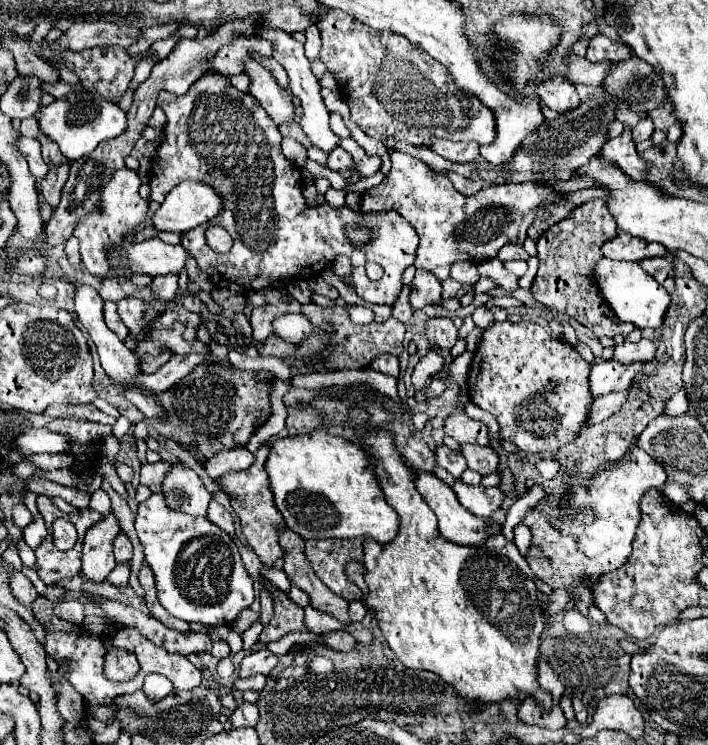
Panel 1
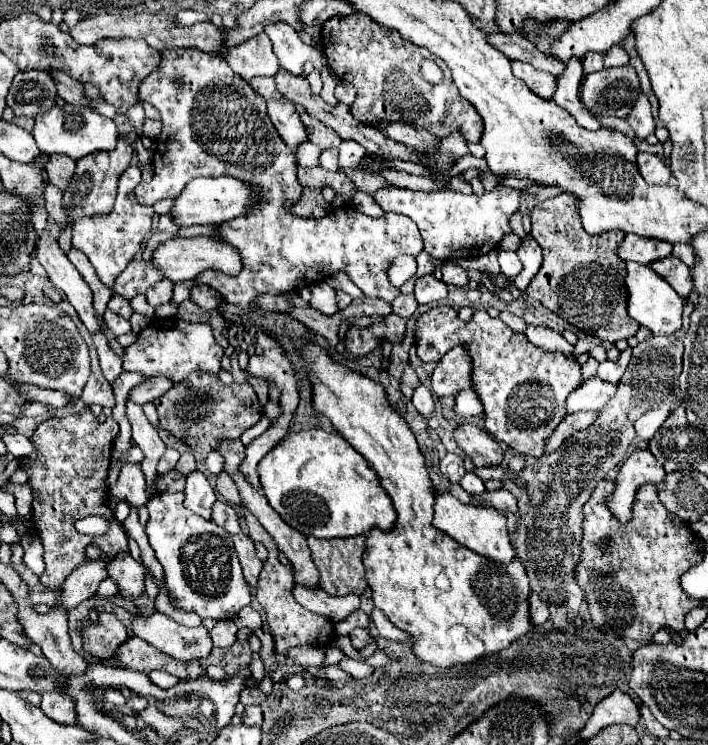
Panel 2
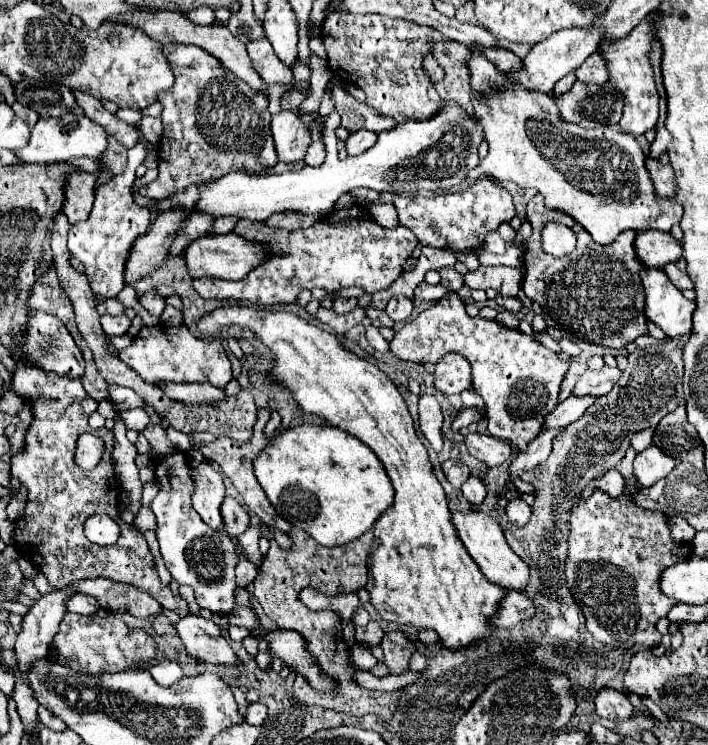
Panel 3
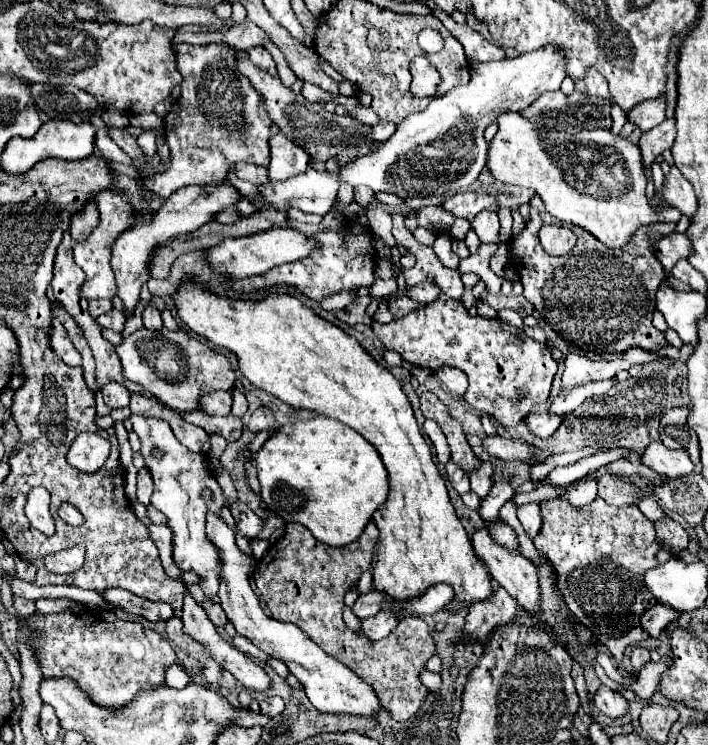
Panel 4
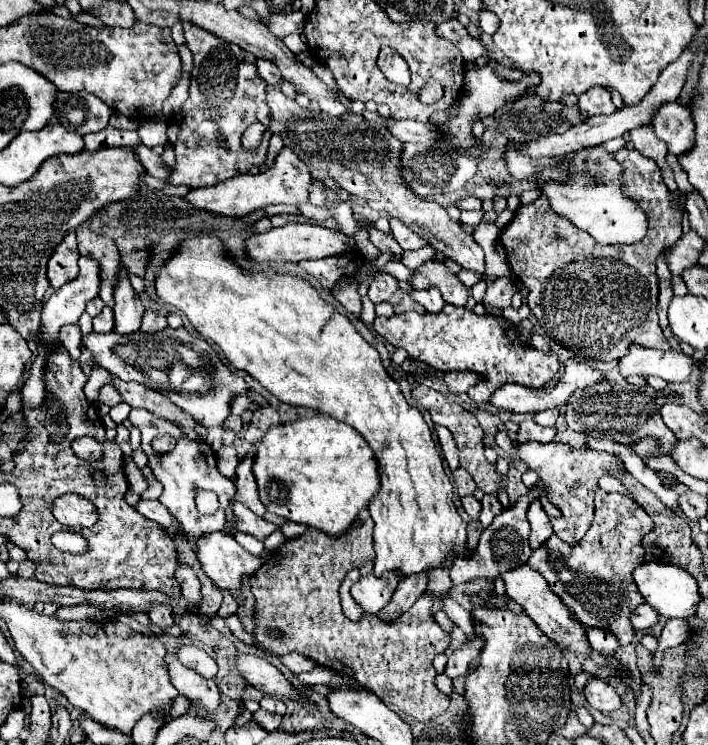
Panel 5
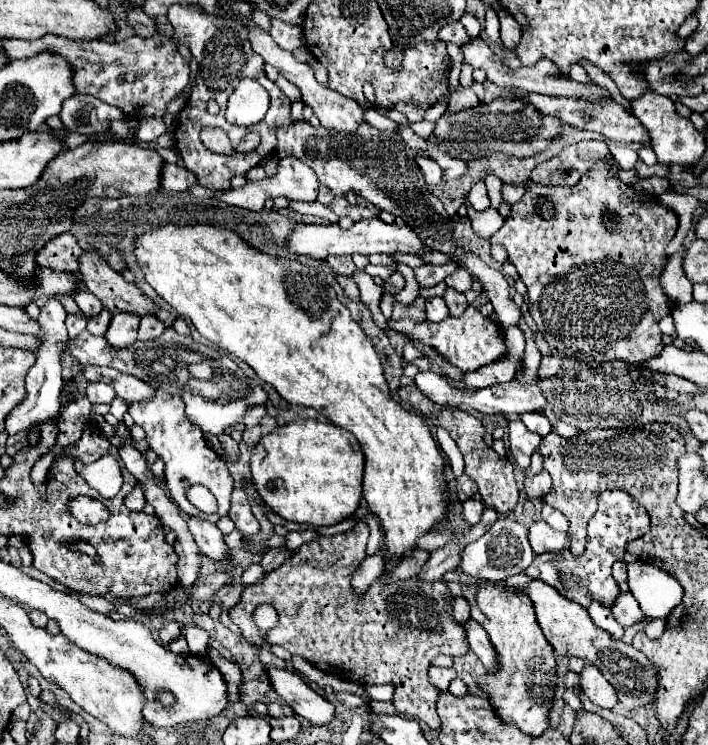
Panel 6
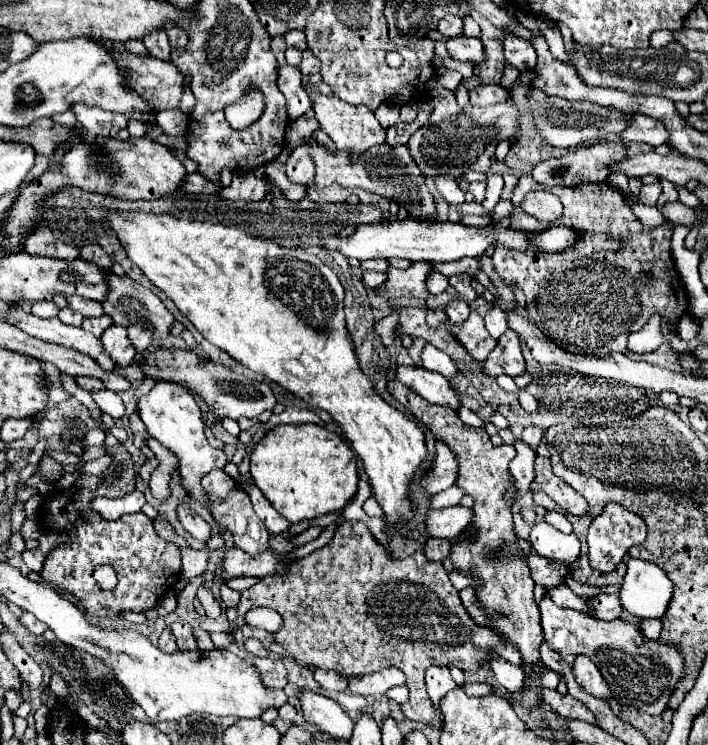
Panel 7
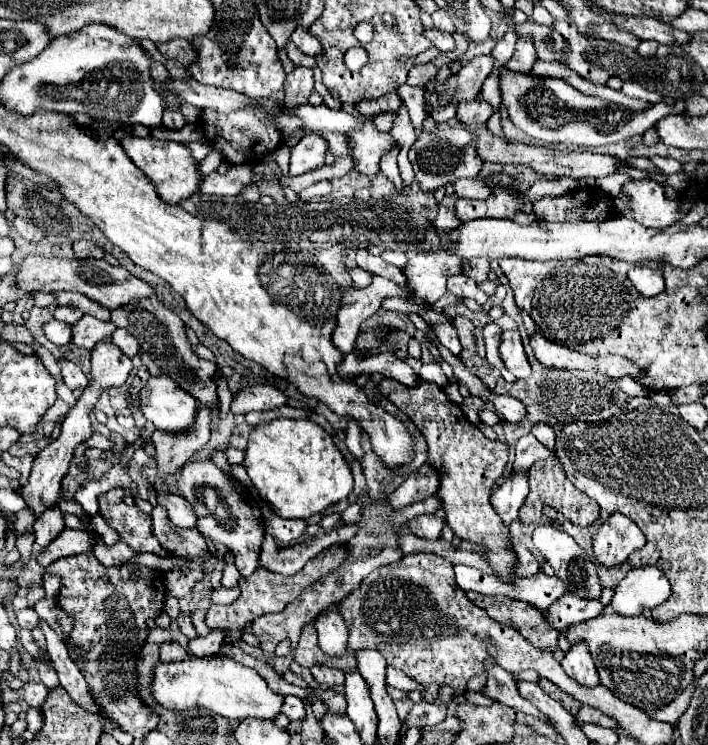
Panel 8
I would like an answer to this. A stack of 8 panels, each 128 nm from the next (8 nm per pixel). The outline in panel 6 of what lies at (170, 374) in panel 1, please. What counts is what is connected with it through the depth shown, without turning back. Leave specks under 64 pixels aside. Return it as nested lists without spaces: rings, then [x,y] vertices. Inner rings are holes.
[[[90,382],[88,388],[86,388],[86,396],[92,404],[110,404],[112,398],[116,396],[114,388],[108,386],[108,384],[102,384],[102,382]]]

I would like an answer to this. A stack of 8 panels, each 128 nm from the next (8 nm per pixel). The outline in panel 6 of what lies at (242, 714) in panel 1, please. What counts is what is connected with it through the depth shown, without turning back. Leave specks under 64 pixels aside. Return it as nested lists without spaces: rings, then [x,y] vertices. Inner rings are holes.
[[[278,702],[268,704],[268,712],[270,712],[270,716],[274,716],[274,718],[282,718],[282,716],[294,716],[294,710],[292,710],[288,704],[278,704]]]

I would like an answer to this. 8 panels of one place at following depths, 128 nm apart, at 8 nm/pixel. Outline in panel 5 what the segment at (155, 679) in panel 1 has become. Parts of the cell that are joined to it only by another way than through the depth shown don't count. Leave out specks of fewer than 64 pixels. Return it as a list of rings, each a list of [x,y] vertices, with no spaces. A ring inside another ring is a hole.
[[[166,654],[164,662],[168,666],[172,686],[192,702],[192,708],[204,710],[206,714],[218,710],[220,688],[216,686],[214,678],[202,678],[198,672],[186,668],[180,664],[176,654]]]

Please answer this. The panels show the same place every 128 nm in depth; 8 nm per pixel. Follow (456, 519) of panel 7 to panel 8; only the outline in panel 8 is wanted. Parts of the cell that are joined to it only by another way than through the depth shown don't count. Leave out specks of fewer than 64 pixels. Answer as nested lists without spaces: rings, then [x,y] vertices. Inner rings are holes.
[[[434,514],[418,516],[418,518],[412,518],[412,520],[408,522],[410,532],[416,534],[418,538],[426,538],[426,540],[436,540],[436,538],[440,538],[442,526],[444,526],[444,520],[436,518]]]

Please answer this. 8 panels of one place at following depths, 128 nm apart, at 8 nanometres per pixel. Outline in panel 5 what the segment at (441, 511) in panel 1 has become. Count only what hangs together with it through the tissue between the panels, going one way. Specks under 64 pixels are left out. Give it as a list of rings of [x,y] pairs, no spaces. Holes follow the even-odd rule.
[[[518,566],[518,568],[512,568],[508,570],[506,574],[500,576],[504,582],[506,582],[506,594],[516,600],[524,610],[526,614],[538,624],[538,628],[558,646],[558,648],[566,648],[574,654],[590,654],[592,652],[592,646],[588,642],[588,636],[586,636],[586,626],[582,622],[576,620],[576,616],[572,614],[572,610],[568,610],[568,606],[564,606],[564,602],[560,602],[560,596],[556,596],[550,588],[548,588],[548,582],[536,572],[532,570],[530,566]]]

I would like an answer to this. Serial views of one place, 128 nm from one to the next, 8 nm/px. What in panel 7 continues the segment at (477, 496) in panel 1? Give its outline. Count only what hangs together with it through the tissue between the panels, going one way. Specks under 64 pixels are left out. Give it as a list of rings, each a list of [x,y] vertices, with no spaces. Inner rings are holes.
[[[540,522],[530,530],[530,544],[534,552],[548,560],[564,562],[568,572],[572,574],[572,566],[580,558],[580,542],[576,534],[562,534],[548,522]]]

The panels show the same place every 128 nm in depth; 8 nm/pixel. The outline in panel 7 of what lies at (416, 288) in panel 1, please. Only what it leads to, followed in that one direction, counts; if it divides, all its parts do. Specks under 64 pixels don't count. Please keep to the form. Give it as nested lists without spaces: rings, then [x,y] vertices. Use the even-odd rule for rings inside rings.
[[[428,310],[428,316],[426,316],[428,326],[438,328],[438,326],[442,326],[446,320],[448,320],[448,318],[446,318],[446,312],[444,312],[444,310]]]

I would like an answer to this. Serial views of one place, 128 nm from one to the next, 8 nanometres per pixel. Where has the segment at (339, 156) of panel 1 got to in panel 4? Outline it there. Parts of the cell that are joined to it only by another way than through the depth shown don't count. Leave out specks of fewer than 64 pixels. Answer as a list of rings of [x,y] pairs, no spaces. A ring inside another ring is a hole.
[[[382,120],[382,122],[374,128],[374,138],[376,138],[378,142],[386,142],[386,138],[392,136],[394,132],[396,132],[396,124]]]

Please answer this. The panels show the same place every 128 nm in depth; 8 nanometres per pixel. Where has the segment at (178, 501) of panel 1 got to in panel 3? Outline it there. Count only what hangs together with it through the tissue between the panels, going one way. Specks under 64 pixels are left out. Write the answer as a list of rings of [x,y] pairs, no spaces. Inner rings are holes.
[[[202,460],[202,464],[192,468],[192,478],[196,482],[196,492],[192,498],[194,510],[210,528],[224,530],[224,520],[220,514],[220,502],[224,500],[224,482],[220,472],[212,468],[208,460]]]

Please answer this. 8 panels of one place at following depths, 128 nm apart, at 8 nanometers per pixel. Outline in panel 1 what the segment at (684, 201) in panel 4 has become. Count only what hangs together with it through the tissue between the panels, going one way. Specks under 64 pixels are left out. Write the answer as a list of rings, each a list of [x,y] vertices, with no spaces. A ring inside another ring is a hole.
[[[624,128],[622,136],[618,136],[614,140],[608,140],[602,146],[600,154],[606,160],[616,162],[616,166],[620,170],[624,170],[624,174],[628,174],[632,180],[643,179],[648,172],[648,162],[644,162],[644,158],[636,152],[636,146],[632,142],[632,136],[630,136],[628,128]]]

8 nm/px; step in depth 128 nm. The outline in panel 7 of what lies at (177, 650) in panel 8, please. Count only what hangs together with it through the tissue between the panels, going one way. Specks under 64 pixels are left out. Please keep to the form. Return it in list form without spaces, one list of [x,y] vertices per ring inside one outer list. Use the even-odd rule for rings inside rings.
[[[170,626],[164,628],[162,636],[160,636],[160,640],[158,640],[158,646],[160,646],[160,650],[164,650],[164,652],[168,652],[168,654],[172,654],[172,652],[178,650],[176,638],[174,638]]]

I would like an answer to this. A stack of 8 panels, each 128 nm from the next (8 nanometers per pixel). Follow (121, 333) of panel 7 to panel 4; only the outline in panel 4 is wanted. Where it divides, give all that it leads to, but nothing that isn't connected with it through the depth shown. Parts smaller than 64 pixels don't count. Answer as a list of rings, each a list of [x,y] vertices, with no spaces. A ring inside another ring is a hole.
[[[280,132],[274,138],[270,138],[270,146],[272,162],[268,166],[268,182],[284,182],[292,178],[292,174],[302,174],[312,166],[308,154]],[[188,186],[176,190],[156,212],[154,220],[150,224],[126,230],[116,238],[116,246],[112,246],[112,270],[116,274],[116,296],[124,302],[124,314],[130,318],[134,316],[134,308],[140,302],[140,286],[146,282],[148,276],[148,260],[156,246],[166,244],[170,238],[178,234],[188,234],[206,222],[214,220],[216,214],[228,206],[236,206],[240,202],[240,190],[236,186]]]

